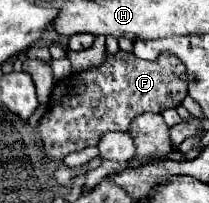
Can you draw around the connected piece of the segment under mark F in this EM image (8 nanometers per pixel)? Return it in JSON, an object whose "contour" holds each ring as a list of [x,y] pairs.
{"contour":[[[118,50],[118,54],[106,54],[100,66],[88,68],[78,74],[70,74],[54,84],[50,94],[48,112],[38,122],[38,132],[44,142],[46,156],[54,162],[62,162],[68,154],[80,152],[88,146],[98,146],[106,132],[128,132],[132,118],[144,112],[160,113],[178,108],[188,96],[186,66],[178,56],[162,52],[156,60],[140,60],[132,52]]]}

